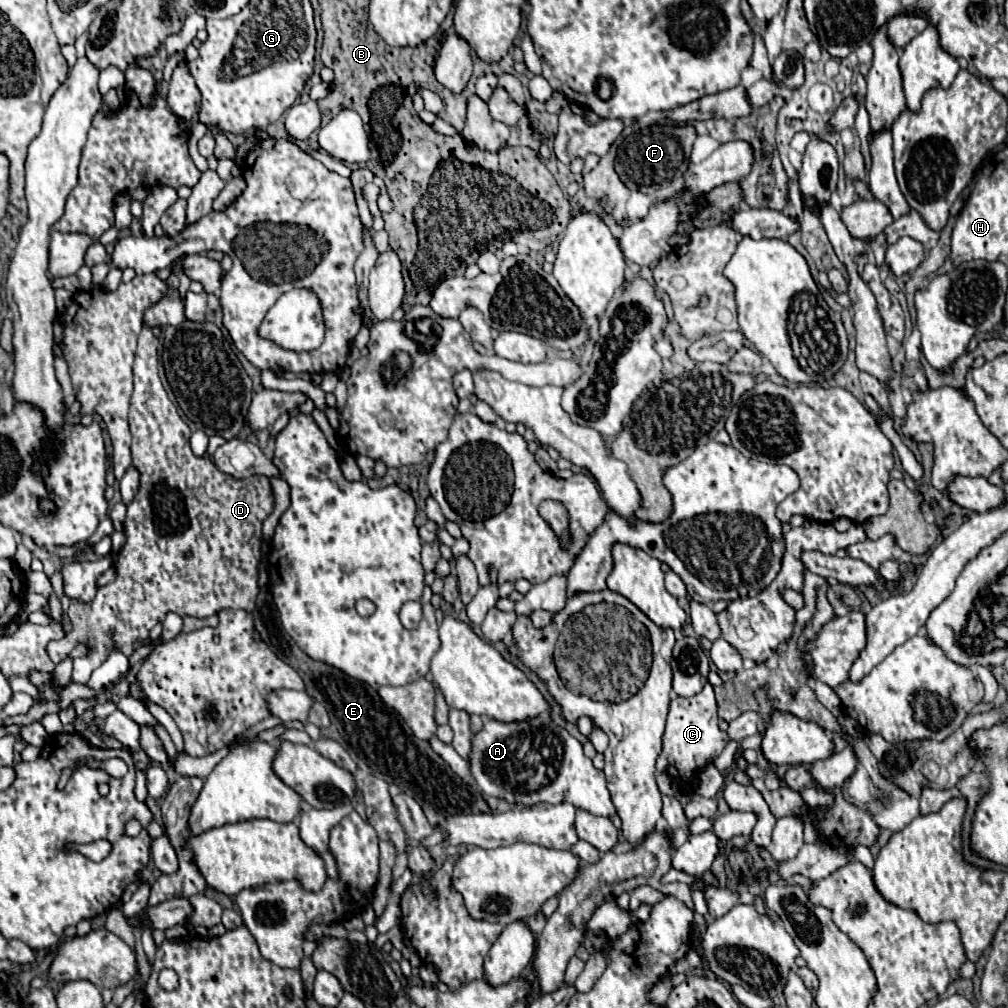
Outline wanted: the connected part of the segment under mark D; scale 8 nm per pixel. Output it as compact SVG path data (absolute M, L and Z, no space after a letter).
M145 328L139 334L139 348L135 354L135 390L129 408L129 426L133 434L131 454L133 466L141 474L139 492L127 506L127 518L123 522L125 544L117 556L117 578L99 588L91 602L71 600L67 616L73 630L65 642L49 642L49 656L53 662L67 658L75 642L89 642L93 638L93 654L73 660L73 682L87 684L91 672L99 668L113 650L123 652L127 658L139 644L149 642L149 632L157 622L163 622L167 612L189 614L195 618L207 618L223 608L255 610L257 598L257 566L261 560L261 524L273 510L273 492L269 478L251 476L235 480L223 474L207 456L195 456L189 448L189 426L181 420L177 408L171 404L161 380L159 380L160 343L155 334Z

